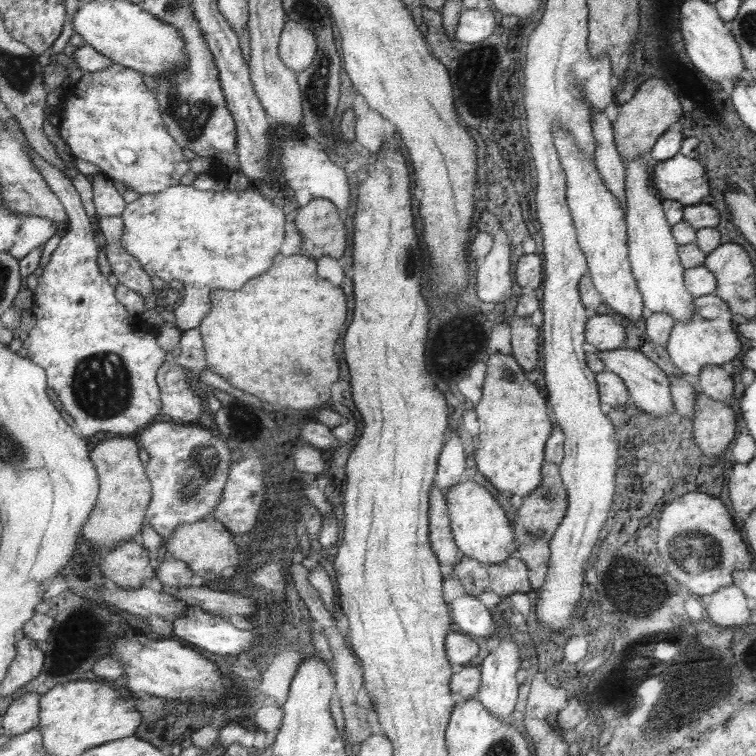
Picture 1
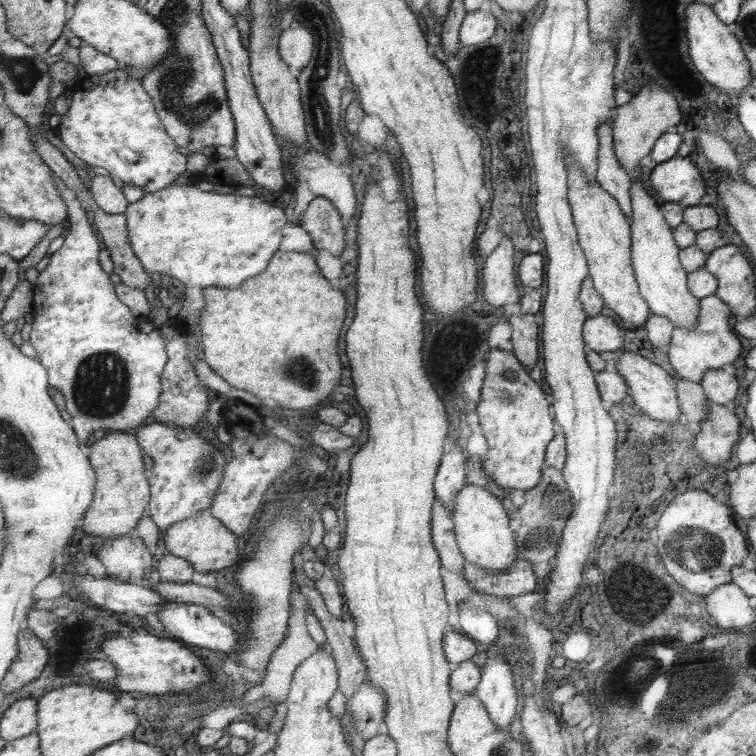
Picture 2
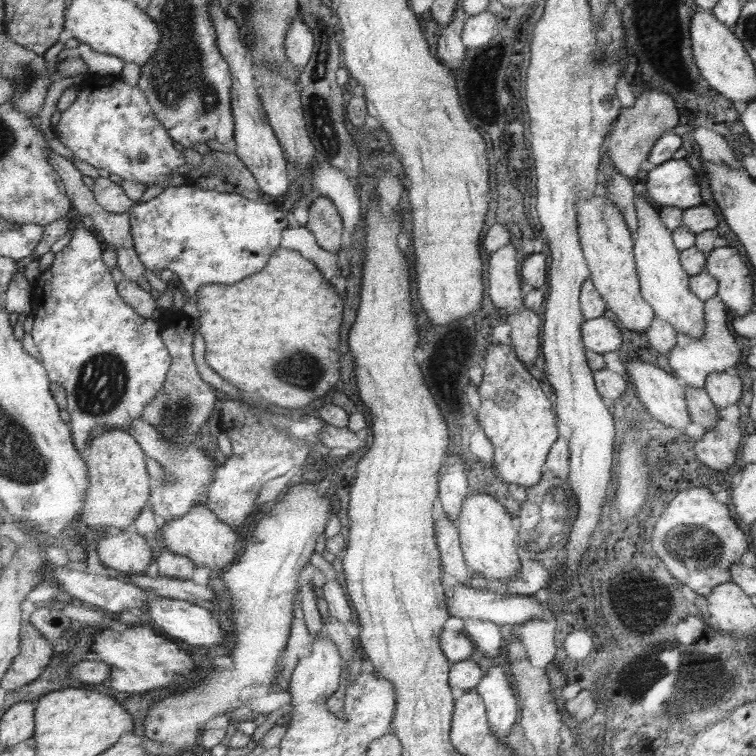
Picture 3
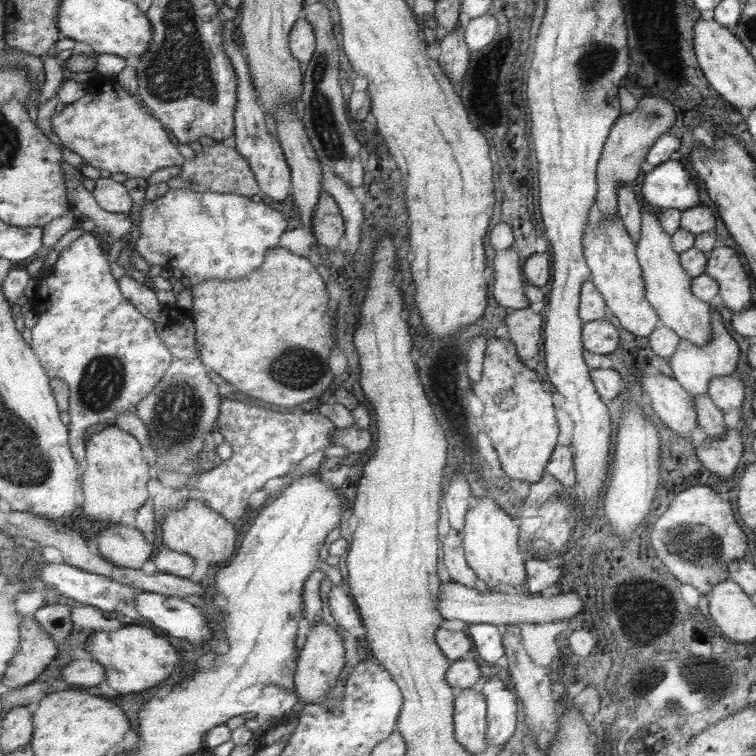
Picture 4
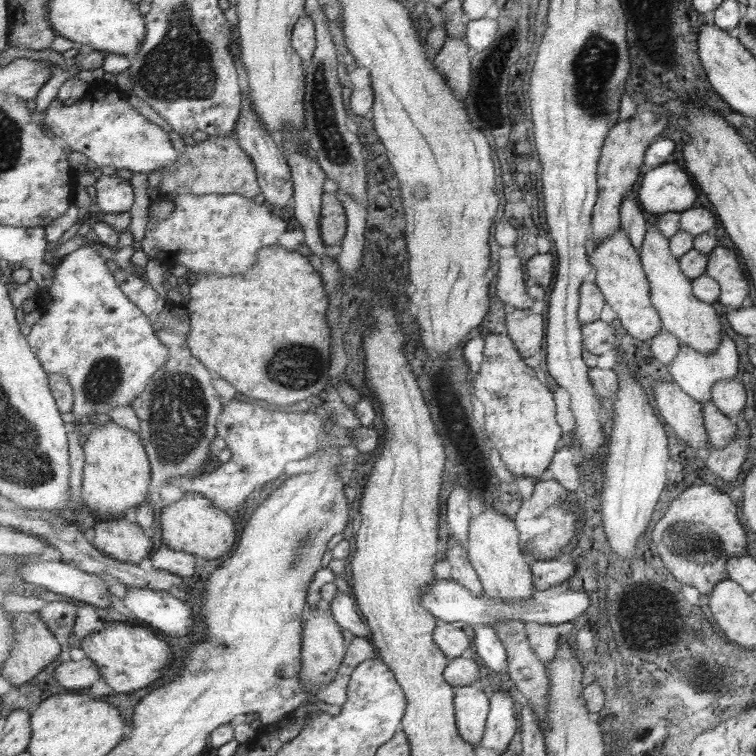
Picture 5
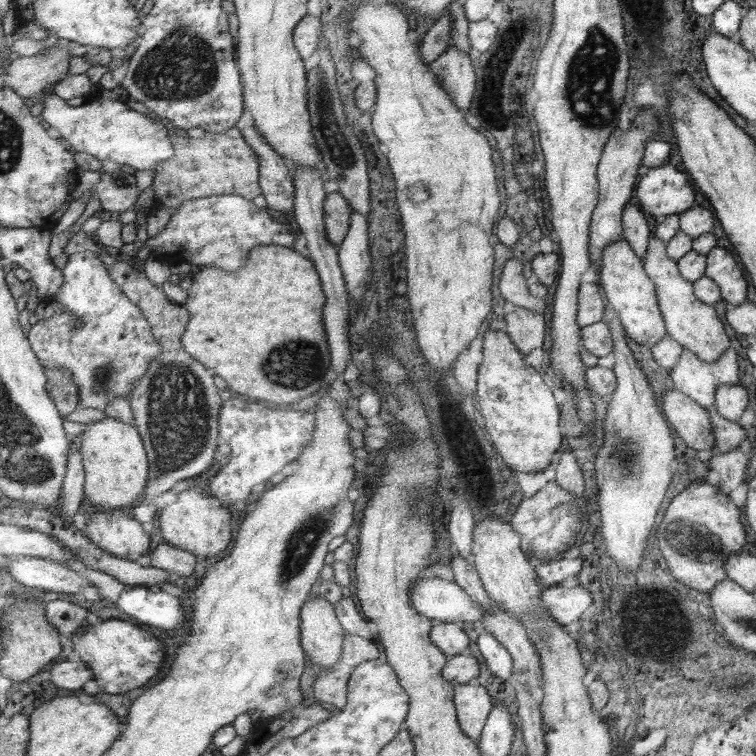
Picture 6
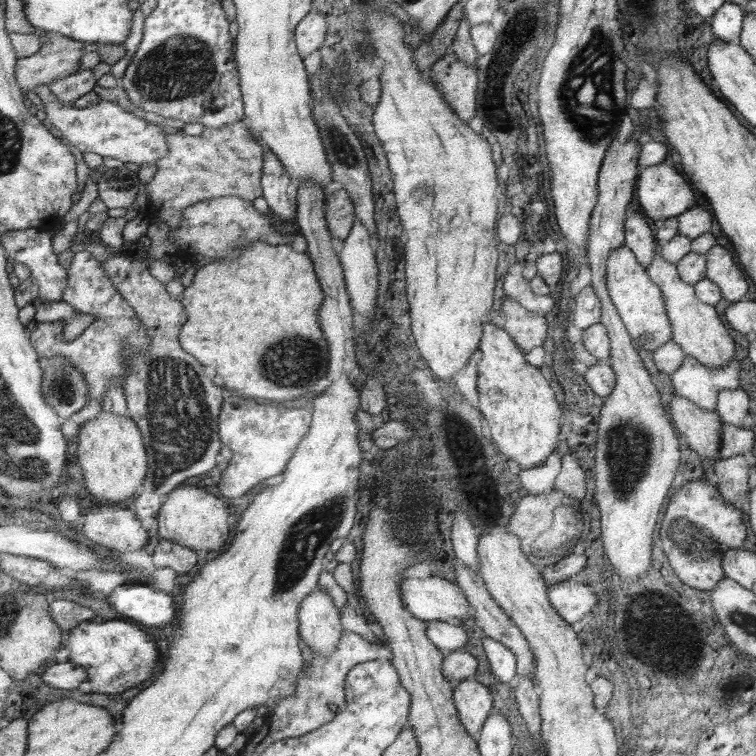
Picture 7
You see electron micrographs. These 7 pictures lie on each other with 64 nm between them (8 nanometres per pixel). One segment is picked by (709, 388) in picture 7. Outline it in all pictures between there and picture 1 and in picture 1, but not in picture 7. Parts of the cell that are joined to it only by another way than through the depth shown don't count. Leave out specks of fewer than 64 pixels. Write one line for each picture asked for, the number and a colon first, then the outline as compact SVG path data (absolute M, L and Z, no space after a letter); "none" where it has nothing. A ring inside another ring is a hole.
1: M707 294L695 298L693 304L695 304L693 318L687 322L675 322L667 344L663 346L669 354L671 364L689 380L699 378L701 370L707 366L729 366L741 350L737 334L733 330L729 304L723 298L715 294Z
2: M715 294L701 298L699 308L701 308L699 318L697 318L699 328L693 328L691 332L687 332L683 328L675 328L671 334L669 348L665 350L669 356L671 370L675 370L677 378L687 380L687 382L695 382L695 384L699 384L699 380L711 370L731 368L733 360L741 352L739 338L733 334L733 330L729 326L729 310L731 308L723 300L719 300Z
3: M717 296L715 298L709 298L705 302L705 326L707 326L707 332L703 334L703 338L691 338L691 336L685 336L685 334L679 334L677 332L675 348L671 348L671 352L667 354L669 368L675 372L675 378L683 386L703 388L707 376L721 374L723 370L731 368L739 360L739 348L735 344L733 334L727 328L725 306L719 302Z
4: M719 308L713 314L711 326L713 326L713 332L715 332L715 340L711 340L711 344L695 346L695 344L691 344L687 340L681 340L677 344L677 350L673 352L673 356L667 360L667 364L669 364L669 368L673 372L673 378L691 394L691 398L693 396L705 396L709 392L709 382L715 376L727 376L727 374L731 374L733 368L735 368L735 364L737 364L739 348L737 348L735 340L723 328L723 322L721 322L721 316L719 316Z
5: M723 334L723 344L721 344L715 352L711 352L711 354L707 354L707 356L697 354L693 348L689 348L689 346L683 344L683 346L679 348L677 356L673 358L673 362L667 366L667 372L669 372L669 376L673 378L673 382L679 384L679 388L681 388L683 392L687 392L687 396L691 396L691 398L693 398L695 402L699 402L699 404L707 404L707 402L713 400L711 390L713 390L713 386L715 386L719 380L735 380L737 366L739 366L739 364L737 364L735 344L731 342L731 338L727 338L727 334Z
6: M683 350L669 376L673 380L673 388L703 406L703 410L715 408L715 392L719 386L741 384L737 356L733 350L723 354L717 362L703 362L699 356Z

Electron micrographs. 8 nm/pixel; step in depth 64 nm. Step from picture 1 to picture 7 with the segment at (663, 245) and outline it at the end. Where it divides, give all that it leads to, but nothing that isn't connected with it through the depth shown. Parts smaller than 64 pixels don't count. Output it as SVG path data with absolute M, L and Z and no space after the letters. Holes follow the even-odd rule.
M657 242L655 254L649 262L649 266L645 268L649 278L661 288L663 296L665 296L665 310L667 316L671 320L671 326L675 328L671 334L671 342L675 342L685 356L693 356L701 366L707 368L723 368L727 364L731 364L731 356L733 356L733 340L727 334L727 330L723 328L717 312L713 310L715 306L709 306L705 302L701 302L695 296L695 288L691 284L687 284L679 272L677 272L677 264L665 260L661 256L661 244Z

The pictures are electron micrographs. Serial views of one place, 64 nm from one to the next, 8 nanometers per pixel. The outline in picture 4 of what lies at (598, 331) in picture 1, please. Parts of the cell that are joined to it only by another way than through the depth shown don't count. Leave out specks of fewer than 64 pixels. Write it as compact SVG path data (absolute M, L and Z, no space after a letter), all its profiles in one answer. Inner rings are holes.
M591 320L583 324L581 340L583 340L583 350L591 354L603 354L603 356L613 354L619 342L617 330L605 320Z

